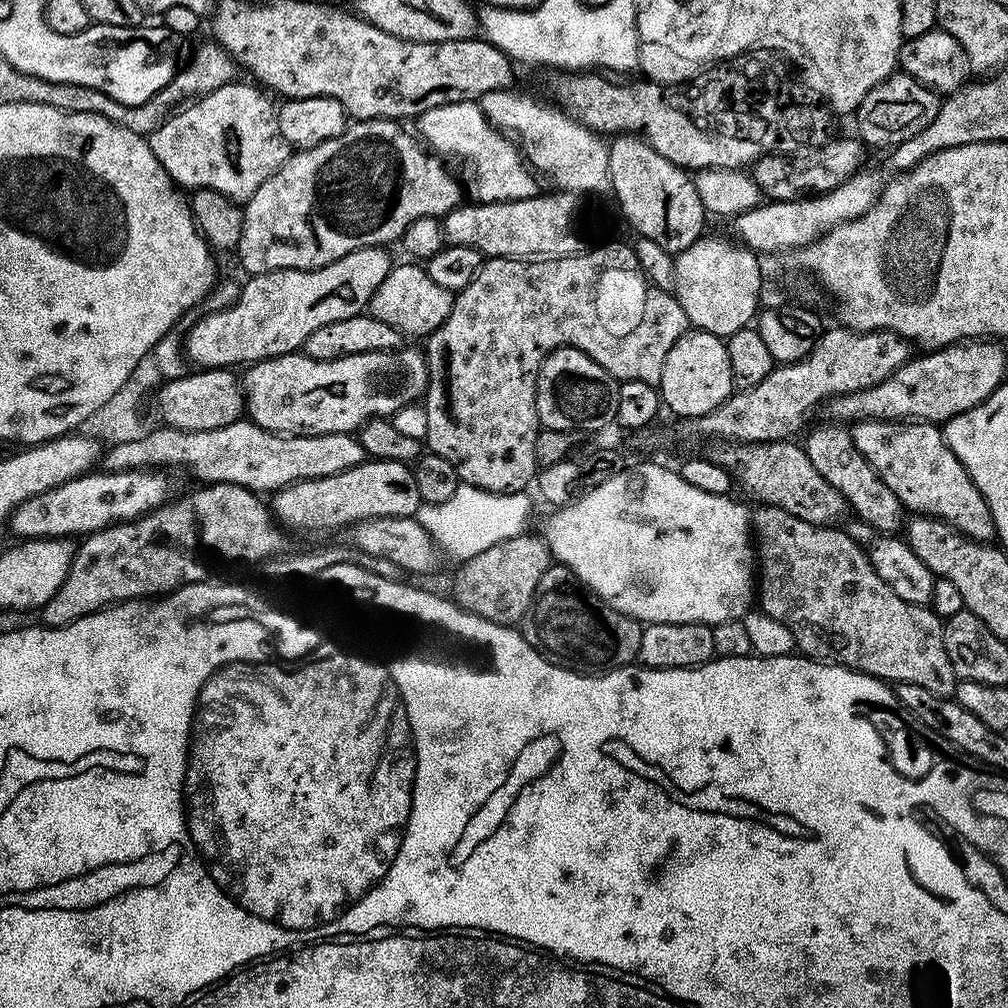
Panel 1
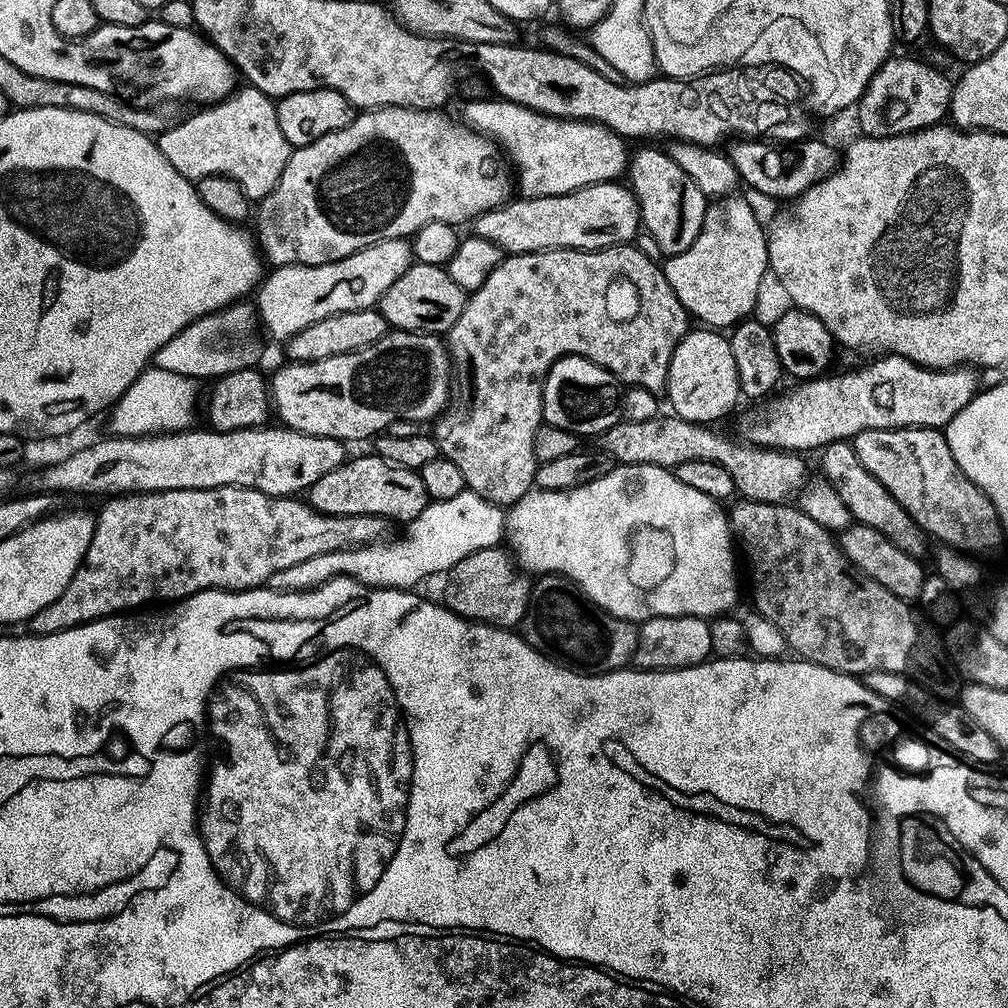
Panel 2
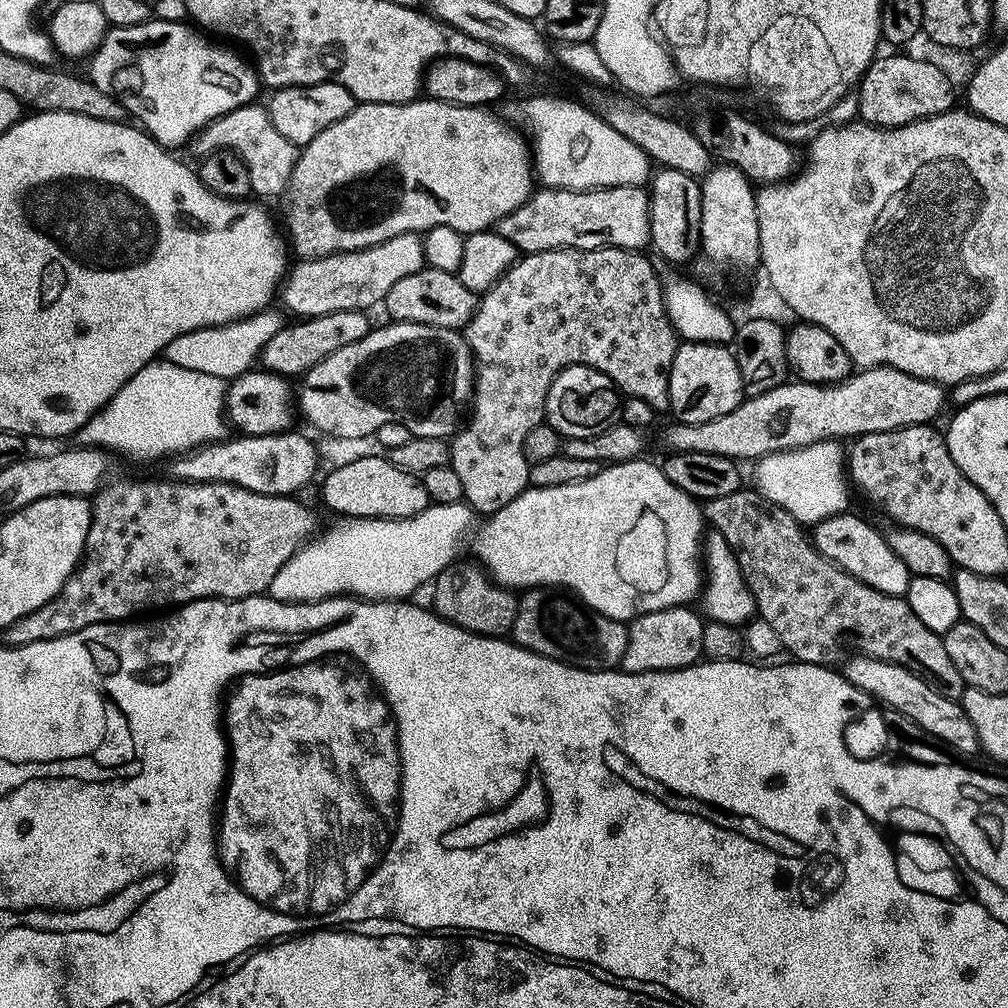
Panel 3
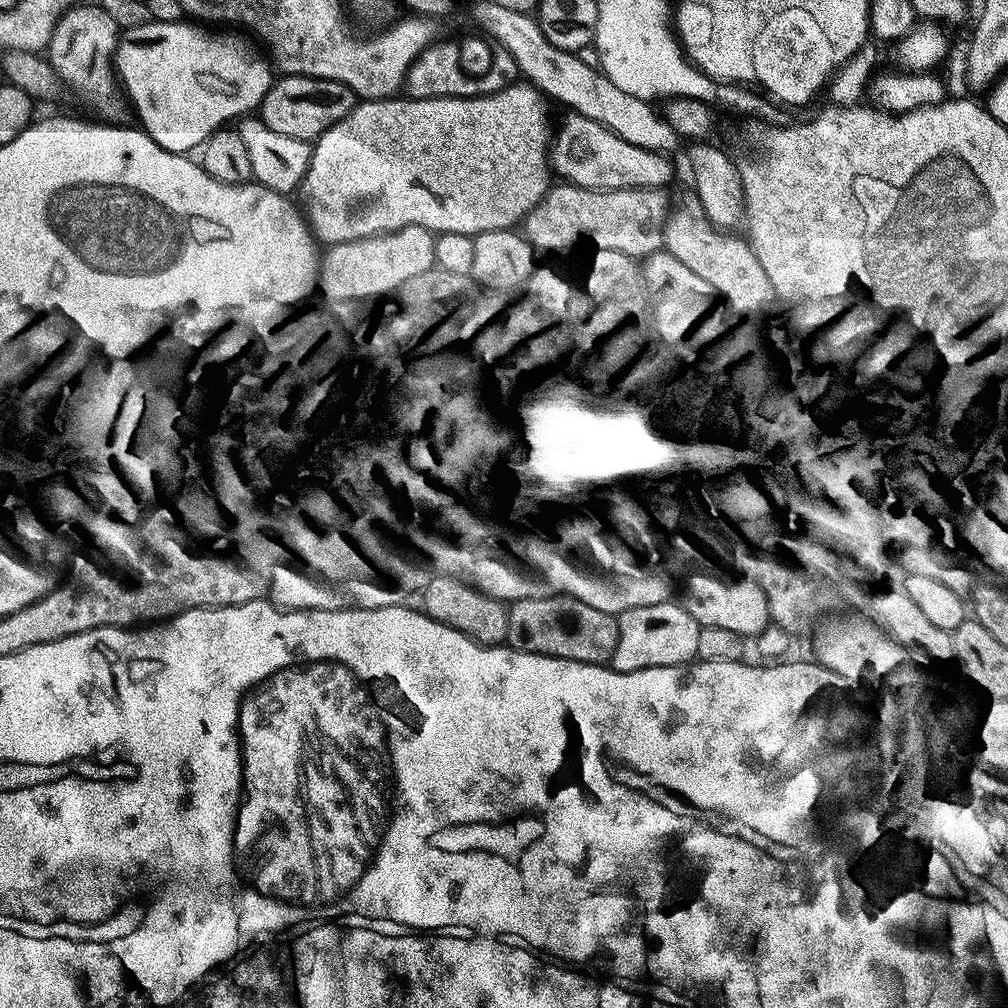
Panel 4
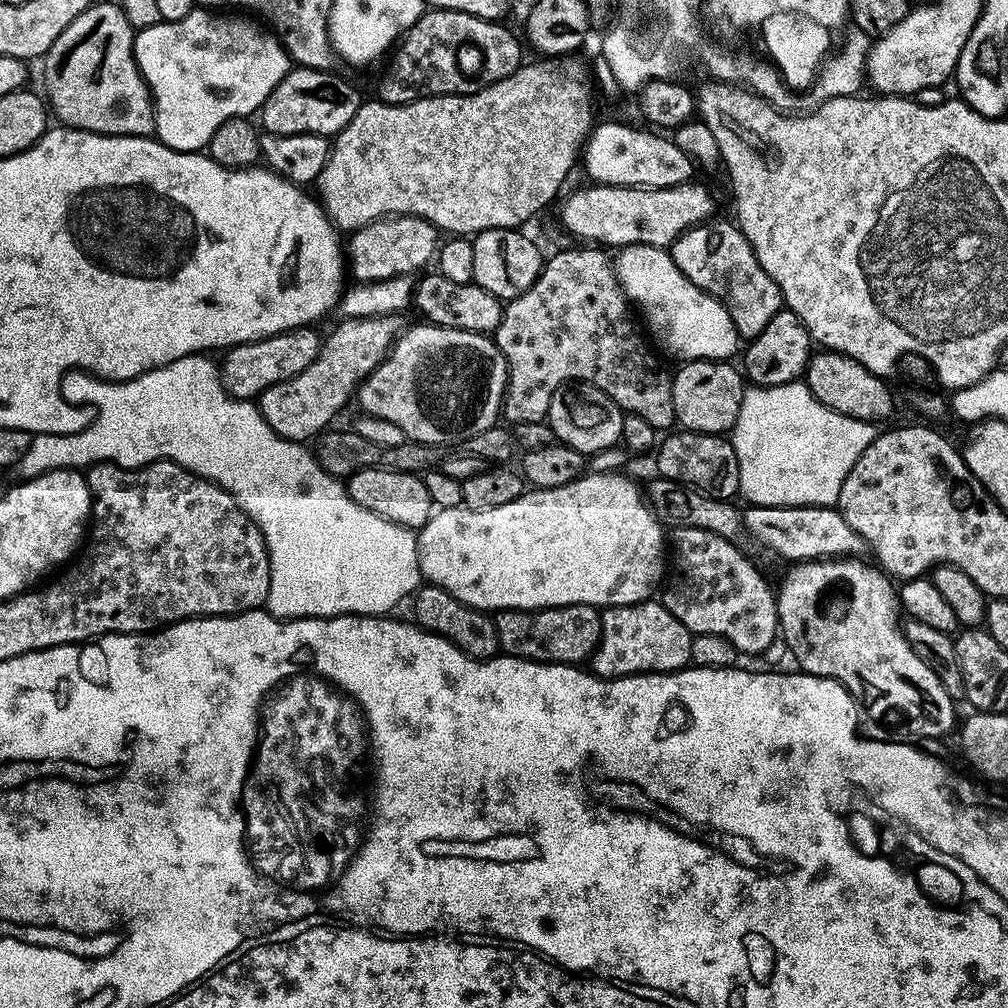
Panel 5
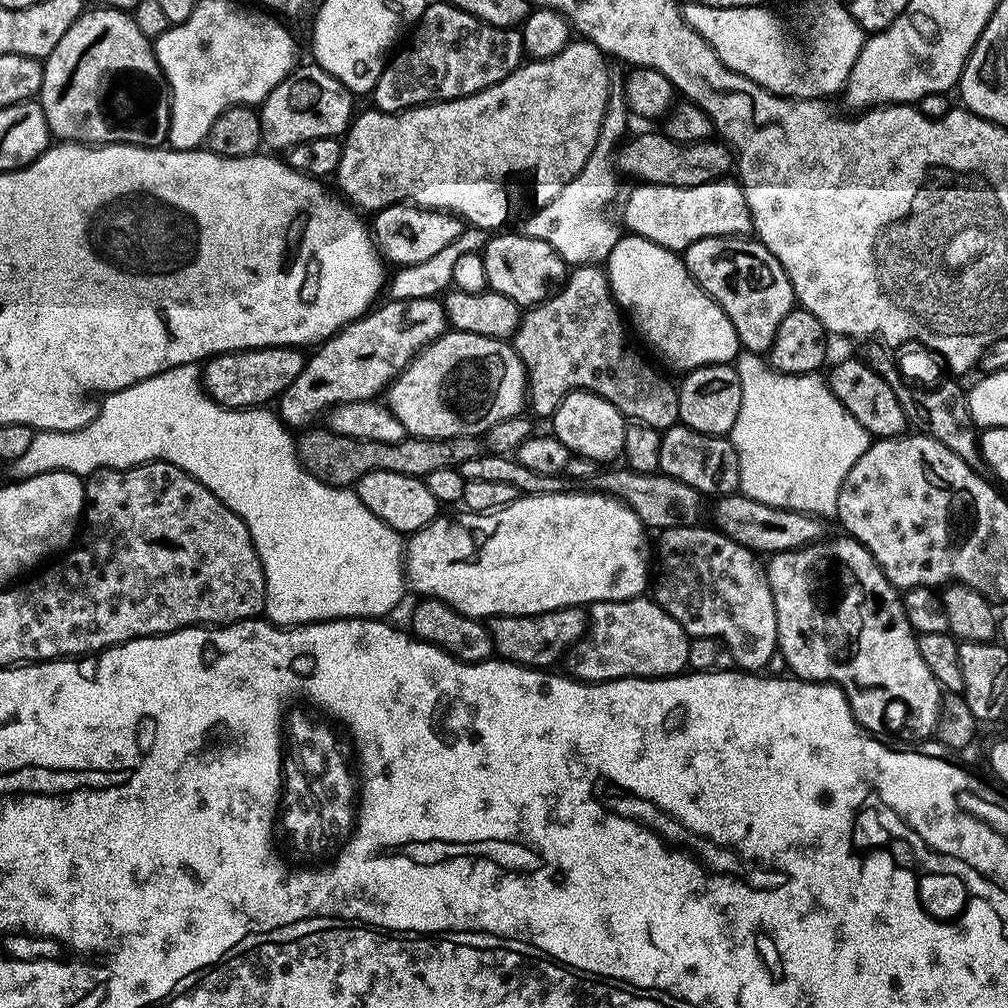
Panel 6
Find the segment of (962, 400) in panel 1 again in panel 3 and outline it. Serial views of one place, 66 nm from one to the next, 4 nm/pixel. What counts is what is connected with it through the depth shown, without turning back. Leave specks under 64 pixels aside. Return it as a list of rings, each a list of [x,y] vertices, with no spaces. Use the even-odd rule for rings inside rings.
[[[886,366],[861,369],[839,384],[822,385],[790,380],[765,394],[747,397],[722,418],[700,424],[672,422],[664,432],[664,444],[670,448],[669,451],[675,453],[718,454],[740,462],[759,460],[774,452],[802,448],[822,440],[845,440],[846,437],[855,438],[866,433],[885,432],[915,424],[932,424],[935,416],[944,408],[944,392],[945,385],[935,384],[933,380],[914,378],[905,371]]]

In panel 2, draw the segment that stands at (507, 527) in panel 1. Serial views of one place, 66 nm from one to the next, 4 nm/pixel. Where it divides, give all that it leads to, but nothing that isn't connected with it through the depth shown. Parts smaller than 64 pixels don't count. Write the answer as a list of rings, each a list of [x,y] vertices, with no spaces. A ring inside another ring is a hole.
[[[465,491],[455,498],[434,500],[425,506],[418,518],[407,521],[408,536],[401,540],[385,538],[363,548],[346,548],[310,558],[290,570],[282,570],[271,578],[271,587],[280,590],[307,590],[333,580],[336,576],[353,576],[374,588],[415,589],[419,580],[435,572],[446,574],[466,554],[483,548],[495,548],[505,535],[506,512],[501,505],[487,504],[478,494]]]

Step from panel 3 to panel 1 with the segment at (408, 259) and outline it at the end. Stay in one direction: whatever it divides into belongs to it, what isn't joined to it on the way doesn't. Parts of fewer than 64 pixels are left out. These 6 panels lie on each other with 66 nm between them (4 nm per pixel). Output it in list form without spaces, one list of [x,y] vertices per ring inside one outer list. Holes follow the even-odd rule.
[[[377,246],[375,248],[359,248],[354,250],[350,254],[346,254],[342,258],[338,258],[334,262],[330,262],[326,266],[321,268],[311,268],[310,270],[274,270],[273,272],[264,272],[261,276],[249,275],[248,281],[243,281],[240,289],[240,296],[232,305],[228,308],[222,308],[219,310],[209,311],[209,316],[204,316],[192,329],[189,330],[188,336],[183,337],[182,349],[183,354],[187,359],[189,365],[195,366],[200,370],[207,370],[210,368],[226,368],[231,369],[232,364],[244,364],[243,366],[251,366],[256,363],[257,360],[268,360],[271,356],[285,356],[288,352],[295,352],[303,349],[306,338],[310,338],[310,334],[314,334],[314,330],[318,330],[318,326],[326,326],[329,322],[338,322],[342,318],[354,318],[361,315],[367,309],[368,302],[374,290],[378,290],[378,286],[382,284],[382,278],[386,278],[386,274],[390,274],[390,270],[394,266],[394,260],[388,257],[389,249],[384,246]]]

